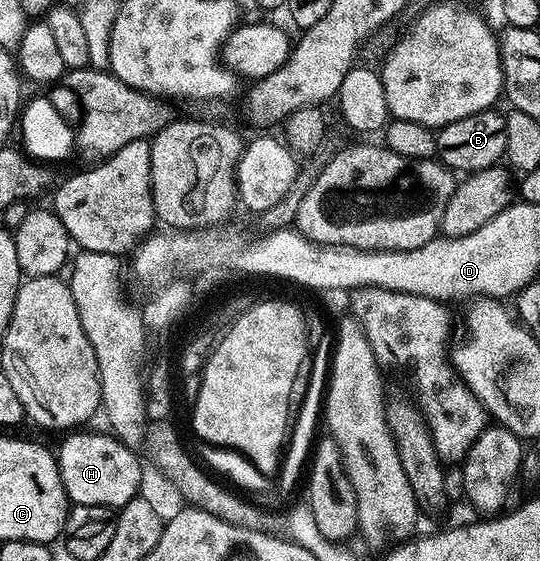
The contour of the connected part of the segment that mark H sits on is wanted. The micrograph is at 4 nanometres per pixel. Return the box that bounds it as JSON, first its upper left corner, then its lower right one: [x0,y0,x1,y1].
[58,431,141,511]

